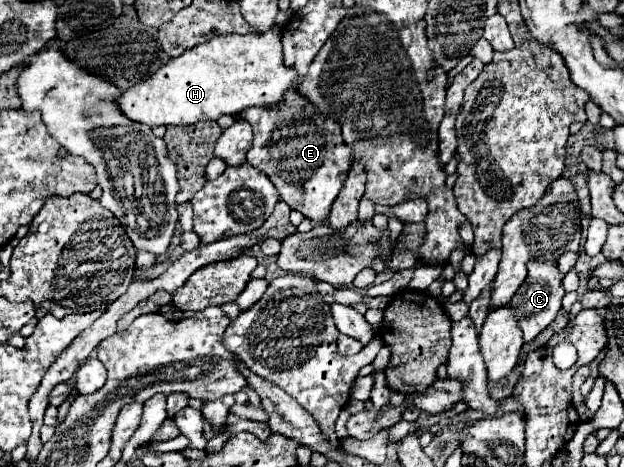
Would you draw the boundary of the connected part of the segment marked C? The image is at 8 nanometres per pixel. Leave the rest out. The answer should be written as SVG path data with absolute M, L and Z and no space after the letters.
M530 261L528 263L528 277L524 279L524 283L520 285L520 289L514 293L512 301L510 301L510 309L518 321L518 327L524 333L524 341L530 343L544 327L548 327L554 317L560 311L560 301L564 297L564 287L562 287L562 279L560 273L556 271L556 263L554 261L546 261L546 263L536 263Z

